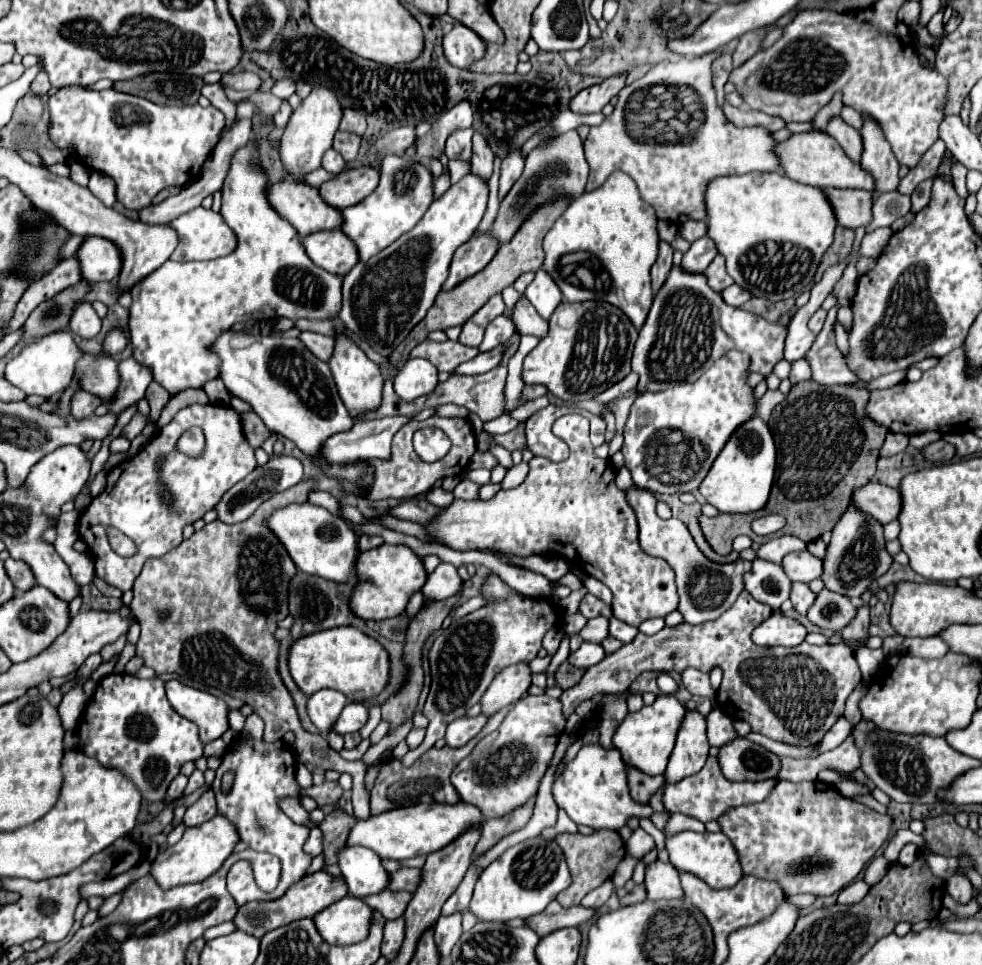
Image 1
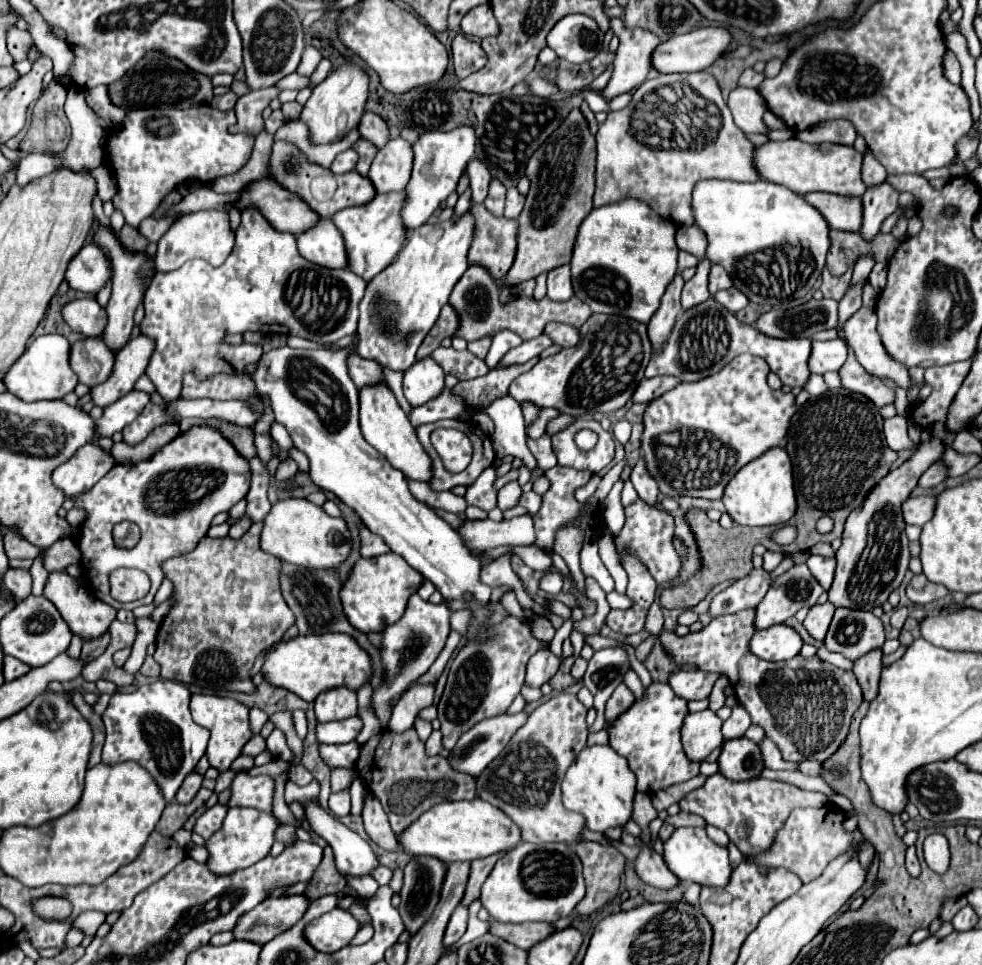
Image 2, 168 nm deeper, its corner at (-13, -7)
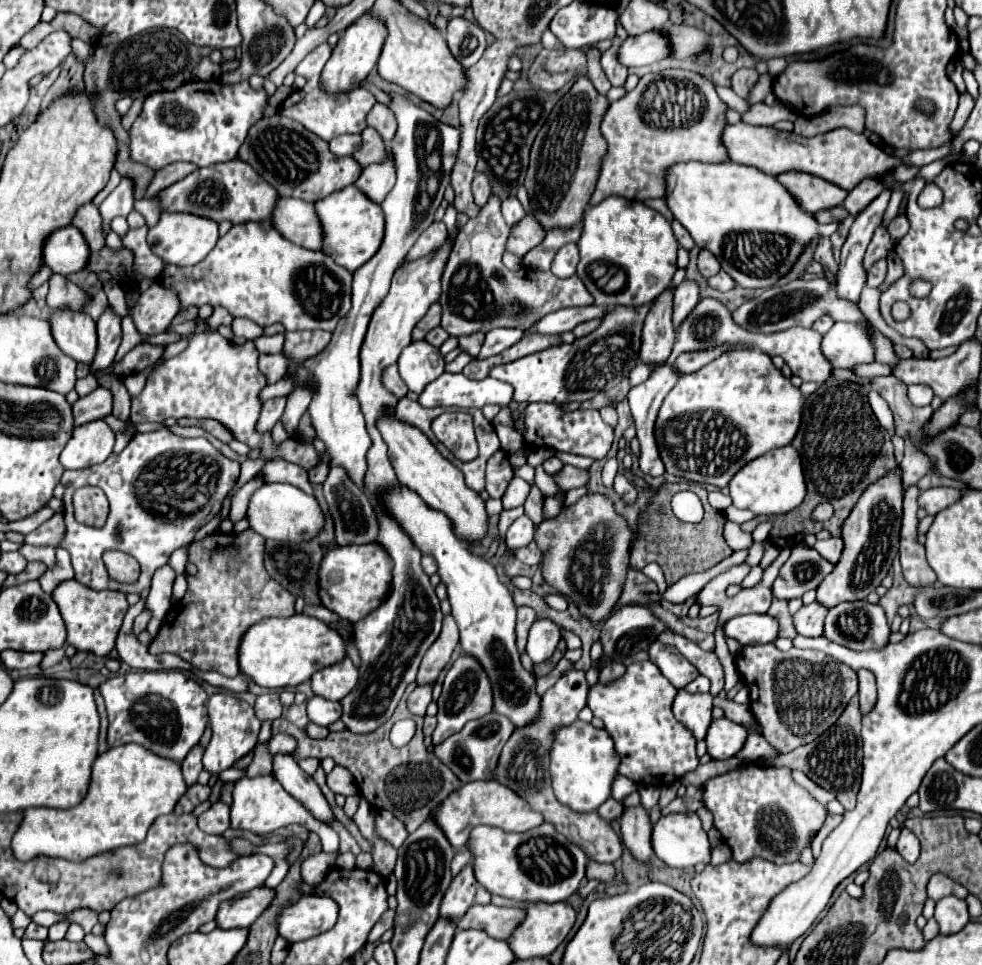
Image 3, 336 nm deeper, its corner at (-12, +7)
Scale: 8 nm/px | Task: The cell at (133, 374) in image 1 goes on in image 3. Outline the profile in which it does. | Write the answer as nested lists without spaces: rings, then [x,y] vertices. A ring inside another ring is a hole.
[[[96,388],[92,394],[80,398],[74,406],[72,412],[76,416],[76,426],[88,424],[92,420],[100,420],[108,414],[112,414],[112,392],[108,388]]]

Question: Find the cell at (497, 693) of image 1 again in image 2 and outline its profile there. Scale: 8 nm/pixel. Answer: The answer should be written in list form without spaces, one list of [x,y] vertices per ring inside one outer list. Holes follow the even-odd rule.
[[[549,648],[535,652],[527,664],[527,684],[533,688],[541,688],[559,668],[561,658],[557,658]]]

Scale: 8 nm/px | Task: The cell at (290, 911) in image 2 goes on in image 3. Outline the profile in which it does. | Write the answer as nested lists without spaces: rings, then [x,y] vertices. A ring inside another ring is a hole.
[[[256,888],[248,894],[242,894],[240,898],[234,898],[232,902],[224,902],[216,914],[216,922],[220,928],[248,928],[252,926],[258,916],[272,904],[276,896],[274,888]]]

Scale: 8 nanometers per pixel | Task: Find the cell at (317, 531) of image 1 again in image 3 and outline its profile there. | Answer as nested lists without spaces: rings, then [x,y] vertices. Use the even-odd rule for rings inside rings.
[[[266,484],[254,492],[248,506],[250,528],[264,538],[280,542],[306,542],[314,540],[324,530],[324,512],[314,496],[308,496],[292,484]]]

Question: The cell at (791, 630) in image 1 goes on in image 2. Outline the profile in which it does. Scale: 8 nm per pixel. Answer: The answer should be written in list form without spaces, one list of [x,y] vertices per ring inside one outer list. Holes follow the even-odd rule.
[[[775,624],[771,628],[759,630],[749,640],[749,650],[763,660],[789,660],[799,654],[803,642],[799,634],[785,624]]]

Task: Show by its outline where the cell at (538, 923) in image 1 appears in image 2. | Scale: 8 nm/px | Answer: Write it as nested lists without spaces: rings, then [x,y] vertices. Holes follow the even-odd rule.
[[[489,918],[489,932],[517,944],[517,948],[531,948],[539,940],[547,938],[553,928],[545,922],[525,922],[525,924],[511,924],[511,922],[497,922]]]

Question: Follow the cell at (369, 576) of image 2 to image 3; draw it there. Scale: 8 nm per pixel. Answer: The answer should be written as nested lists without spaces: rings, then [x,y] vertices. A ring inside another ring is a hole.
[[[370,542],[370,544],[350,544],[340,546],[336,550],[330,550],[324,558],[324,566],[320,566],[320,598],[324,598],[324,606],[338,616],[350,620],[352,624],[364,618],[366,614],[374,612],[388,596],[390,584],[392,584],[392,558],[386,554],[382,544]]]

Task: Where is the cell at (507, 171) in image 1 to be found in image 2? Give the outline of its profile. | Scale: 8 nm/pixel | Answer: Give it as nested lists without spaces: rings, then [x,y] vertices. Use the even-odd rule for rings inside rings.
[[[509,188],[507,190],[507,206],[505,206],[505,218],[511,218],[511,220],[517,220],[521,210],[523,210],[523,202],[525,202],[525,196],[521,196],[517,192],[517,188]]]

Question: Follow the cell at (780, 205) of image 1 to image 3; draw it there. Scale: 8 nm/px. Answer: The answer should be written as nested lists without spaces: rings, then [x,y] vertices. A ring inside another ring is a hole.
[[[688,162],[672,166],[668,174],[668,206],[674,218],[680,220],[682,226],[692,234],[696,244],[710,250],[718,258],[724,272],[728,272],[738,286],[752,290],[772,288],[792,270],[792,266],[812,240],[830,236],[838,228],[838,224],[818,224],[818,220],[800,206],[800,202],[776,180],[776,176],[734,162]]]

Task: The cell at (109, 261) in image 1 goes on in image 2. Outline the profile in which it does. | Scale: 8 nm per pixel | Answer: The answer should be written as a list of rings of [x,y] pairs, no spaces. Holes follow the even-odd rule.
[[[85,244],[77,256],[71,258],[65,278],[69,288],[85,294],[97,294],[111,276],[111,266],[105,254],[95,244]]]

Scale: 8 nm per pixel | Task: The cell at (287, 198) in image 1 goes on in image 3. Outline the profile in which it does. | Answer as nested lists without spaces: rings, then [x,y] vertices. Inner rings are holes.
[[[236,158],[232,162],[198,168],[196,172],[188,174],[184,180],[162,190],[160,198],[162,198],[164,212],[168,210],[190,212],[190,214],[212,218],[216,222],[230,220],[232,224],[240,224],[248,220],[272,218],[272,212],[278,206],[276,200],[280,200],[280,194],[268,182],[264,182],[264,178],[252,166],[248,166],[248,162],[242,162],[240,158]]]

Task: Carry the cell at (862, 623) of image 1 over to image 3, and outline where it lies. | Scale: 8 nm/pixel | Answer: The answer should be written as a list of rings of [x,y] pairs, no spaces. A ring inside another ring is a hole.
[[[860,668],[858,670],[858,680],[860,680],[860,690],[858,690],[860,710],[862,710],[862,714],[866,714],[876,702],[876,678],[870,670]]]

